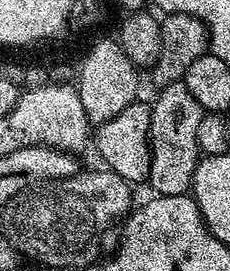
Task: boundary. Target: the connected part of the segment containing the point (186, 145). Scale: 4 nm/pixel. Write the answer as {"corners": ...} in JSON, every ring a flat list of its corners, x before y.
{"corners":[[183,82,171,83,165,88,160,89,156,93,158,96,151,100,151,107,149,113,151,114,151,126,149,127,149,149,151,150,151,170,149,171,149,179,147,181,148,187,153,187,152,190,159,196,184,196,192,189,193,175,197,169,197,161,199,159,199,151,197,152,197,135,201,132,201,116,203,117,203,110,199,106,199,102,195,102,195,98,191,98,191,90,187,90,187,86]]}

